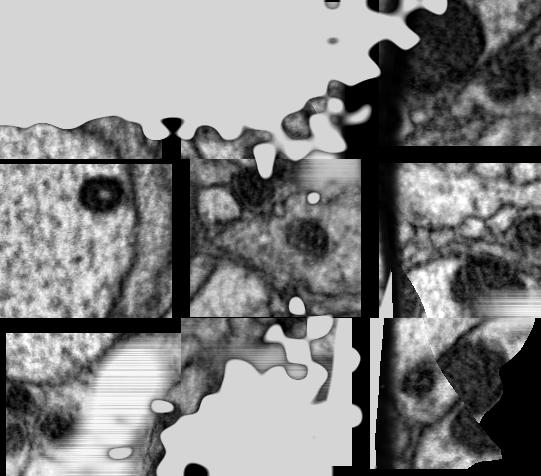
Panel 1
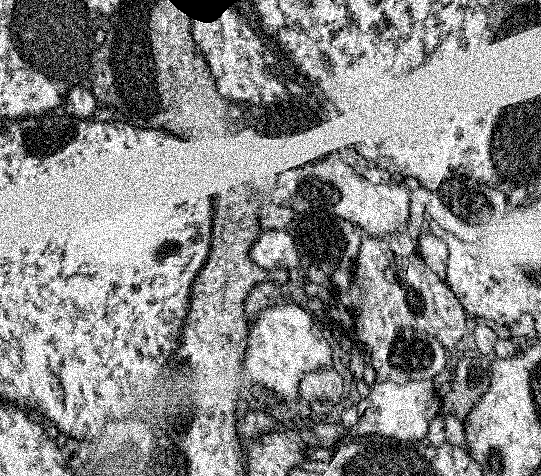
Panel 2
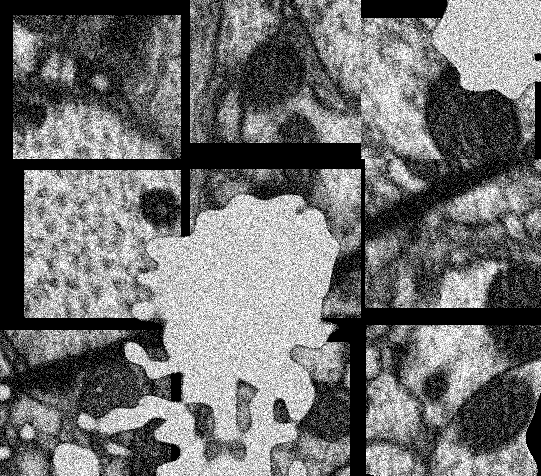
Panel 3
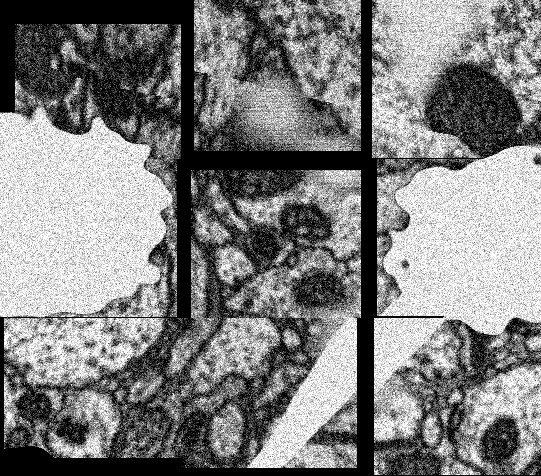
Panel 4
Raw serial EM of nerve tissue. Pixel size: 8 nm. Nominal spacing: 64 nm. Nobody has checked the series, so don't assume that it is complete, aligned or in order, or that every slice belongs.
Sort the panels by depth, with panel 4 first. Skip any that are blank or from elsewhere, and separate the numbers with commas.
4, 1, 3, 2

